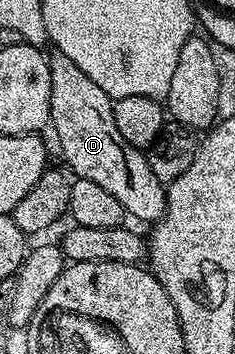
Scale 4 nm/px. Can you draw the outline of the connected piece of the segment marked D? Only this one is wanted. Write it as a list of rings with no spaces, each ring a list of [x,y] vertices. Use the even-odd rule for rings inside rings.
[[[52,52],[47,55],[47,60],[50,68],[50,130],[56,133],[56,142],[68,161],[67,169],[76,178],[91,180],[106,188],[106,192],[122,204],[125,215],[132,217],[133,214],[138,221],[147,224],[156,223],[168,207],[165,183],[154,176],[147,153],[134,148],[134,144],[129,144],[122,132],[118,132],[114,124],[114,99],[102,92],[102,88],[98,88],[70,56]]]

